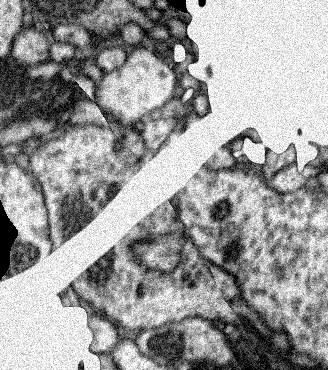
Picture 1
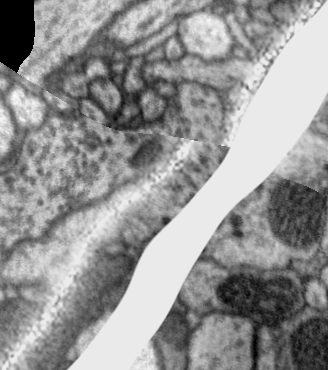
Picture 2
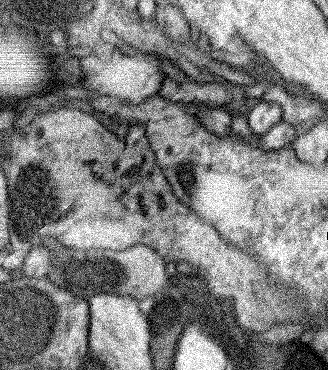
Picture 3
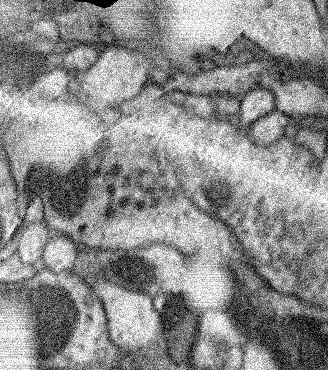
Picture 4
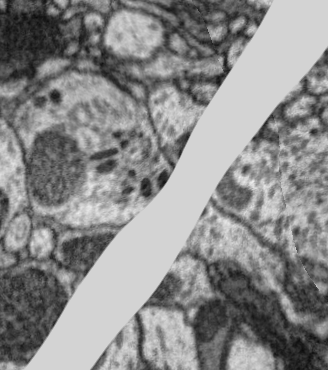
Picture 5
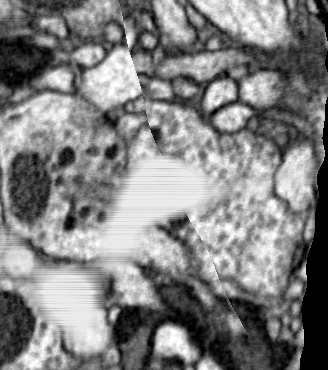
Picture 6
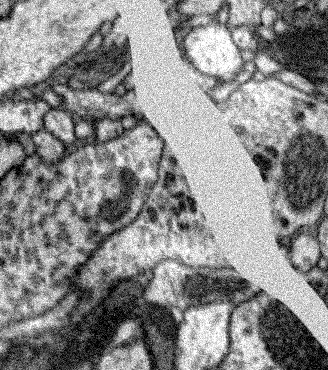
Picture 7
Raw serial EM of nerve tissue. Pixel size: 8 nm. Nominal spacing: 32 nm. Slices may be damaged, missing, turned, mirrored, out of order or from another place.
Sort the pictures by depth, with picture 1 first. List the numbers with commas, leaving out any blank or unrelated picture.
1, 6, 4, 7, 5, 3, 2

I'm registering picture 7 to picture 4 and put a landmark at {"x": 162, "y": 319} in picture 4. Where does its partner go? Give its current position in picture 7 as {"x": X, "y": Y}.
{"x": 177, "y": 330}

